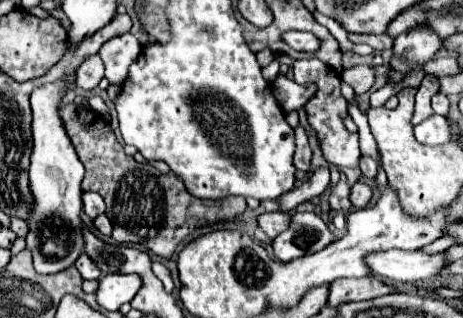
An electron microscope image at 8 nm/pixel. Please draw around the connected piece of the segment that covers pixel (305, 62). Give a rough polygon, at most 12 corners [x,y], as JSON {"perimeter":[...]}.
{"perimeter":[[320,59],[294,67],[300,85],[316,83],[308,123],[324,159],[358,167],[358,133],[342,123],[348,103],[338,73]]}

